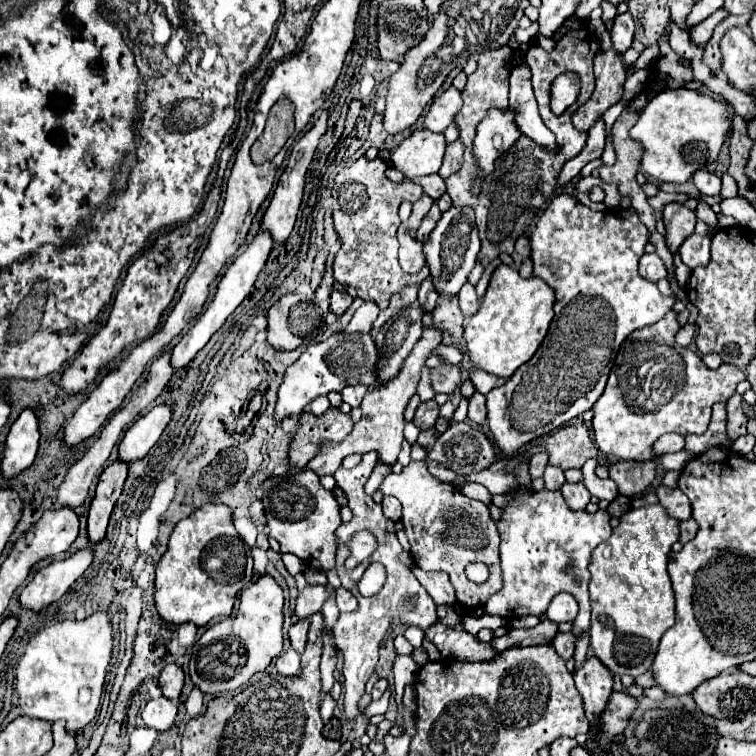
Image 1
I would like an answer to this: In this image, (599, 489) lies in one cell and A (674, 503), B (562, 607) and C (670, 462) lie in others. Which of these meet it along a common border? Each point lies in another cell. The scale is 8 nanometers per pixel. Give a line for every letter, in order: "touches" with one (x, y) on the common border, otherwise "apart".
A: apart
B: apart
C: apart

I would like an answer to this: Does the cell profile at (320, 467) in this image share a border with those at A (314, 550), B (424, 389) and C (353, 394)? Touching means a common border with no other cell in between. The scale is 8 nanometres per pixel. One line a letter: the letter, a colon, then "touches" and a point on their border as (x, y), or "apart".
A: touches (312, 471)
B: touches (419, 378)
C: touches (363, 397)

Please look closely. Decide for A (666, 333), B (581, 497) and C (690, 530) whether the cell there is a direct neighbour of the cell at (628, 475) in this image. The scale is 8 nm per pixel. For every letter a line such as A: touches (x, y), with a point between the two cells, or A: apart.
A: touches (634, 460)
B: apart
C: apart

